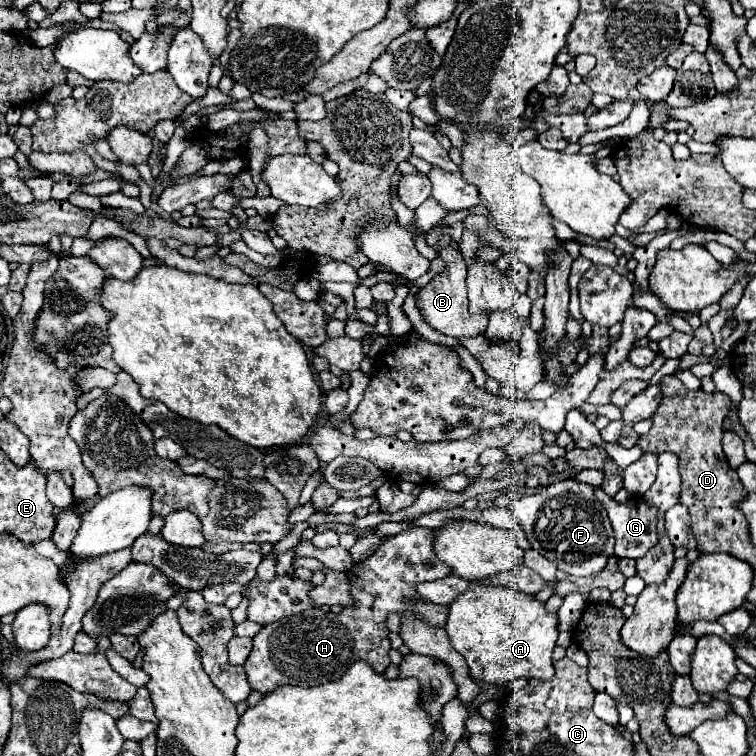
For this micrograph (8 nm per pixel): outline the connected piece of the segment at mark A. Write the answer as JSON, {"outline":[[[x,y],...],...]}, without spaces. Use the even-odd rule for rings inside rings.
{"outline":[[[471,586],[463,594],[459,594],[451,606],[445,630],[453,648],[465,658],[469,666],[469,674],[475,680],[483,680],[489,684],[509,684],[513,678],[537,678],[551,680],[553,678],[553,648],[557,642],[557,614],[547,612],[545,604],[535,596],[517,590],[515,586]]]}

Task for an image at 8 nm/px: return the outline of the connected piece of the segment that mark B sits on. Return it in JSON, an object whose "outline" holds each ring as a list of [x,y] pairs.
{"outline":[[[453,244],[447,246],[435,246],[439,258],[447,264],[441,274],[437,274],[427,286],[419,290],[419,302],[417,308],[421,310],[423,318],[427,324],[431,324],[435,330],[459,338],[459,336],[479,336],[487,328],[489,314],[487,312],[469,312],[469,298],[467,298],[467,288],[465,288],[465,276],[467,276],[467,264],[461,256],[461,250],[455,248]]]}

